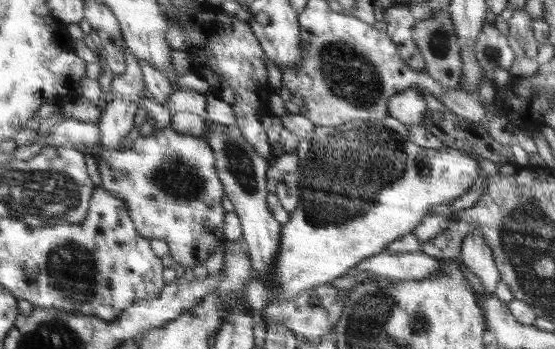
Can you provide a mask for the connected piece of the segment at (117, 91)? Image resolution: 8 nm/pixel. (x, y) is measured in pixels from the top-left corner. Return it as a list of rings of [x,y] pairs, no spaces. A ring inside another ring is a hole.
[[[125,46],[126,68],[121,75],[115,76],[111,82],[111,89],[115,97],[142,101],[145,91],[144,77],[137,58]]]

